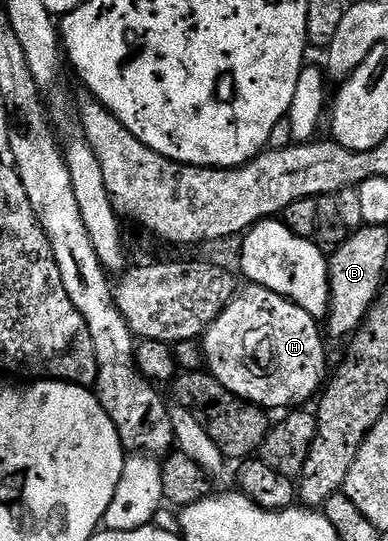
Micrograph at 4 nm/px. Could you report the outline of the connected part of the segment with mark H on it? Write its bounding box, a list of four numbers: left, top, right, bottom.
[205,284,327,411]

